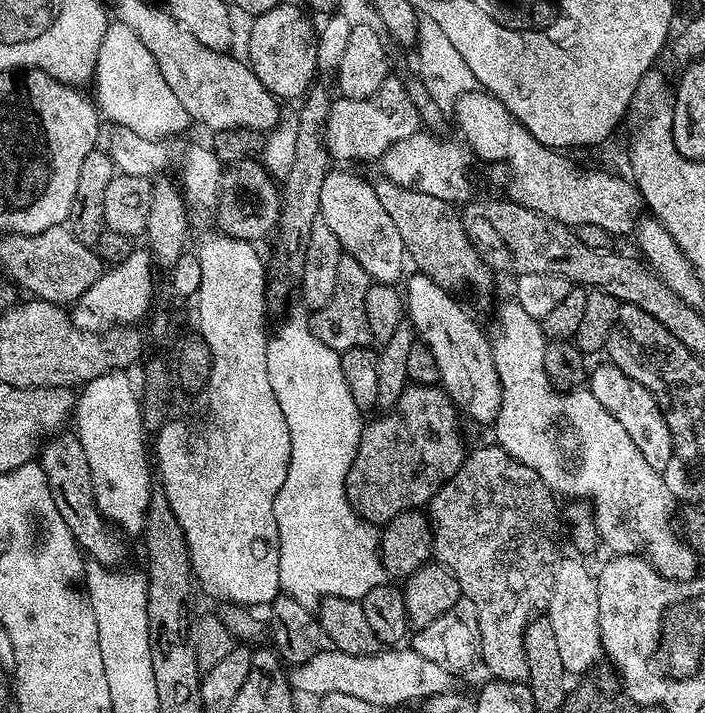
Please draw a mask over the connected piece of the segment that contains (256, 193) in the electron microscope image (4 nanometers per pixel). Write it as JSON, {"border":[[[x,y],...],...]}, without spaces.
{"border":[[[249,158],[237,160],[227,165],[220,177],[220,199],[216,203],[214,219],[217,220],[219,231],[226,236],[233,236],[239,240],[259,241],[259,236],[267,234],[268,230],[277,223],[280,211],[280,188],[271,172],[264,167],[259,159]]]}

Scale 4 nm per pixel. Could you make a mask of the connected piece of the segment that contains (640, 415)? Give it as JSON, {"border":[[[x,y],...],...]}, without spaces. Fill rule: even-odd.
{"border":[[[600,364],[596,369],[591,369],[586,380],[587,387],[606,406],[606,410],[618,422],[622,422],[622,430],[630,434],[634,446],[638,446],[638,454],[650,462],[658,470],[664,470],[668,463],[673,463],[674,453],[672,450],[672,435],[666,426],[666,418],[650,390],[636,381],[635,375],[623,372],[616,364]]]}

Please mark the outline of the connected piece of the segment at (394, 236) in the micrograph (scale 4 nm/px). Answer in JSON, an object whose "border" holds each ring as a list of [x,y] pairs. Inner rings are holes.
{"border":[[[329,171],[322,182],[319,219],[324,220],[330,230],[334,230],[341,249],[347,255],[358,258],[362,270],[366,270],[366,274],[370,274],[375,283],[401,283],[405,275],[404,260],[406,264],[402,234],[398,234],[398,226],[394,226],[390,214],[386,214],[378,202],[378,194],[371,183],[367,184],[362,177],[352,172]]]}

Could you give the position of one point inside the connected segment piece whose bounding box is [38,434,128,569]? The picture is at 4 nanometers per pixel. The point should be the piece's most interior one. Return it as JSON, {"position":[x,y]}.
{"position":[63,461]}

